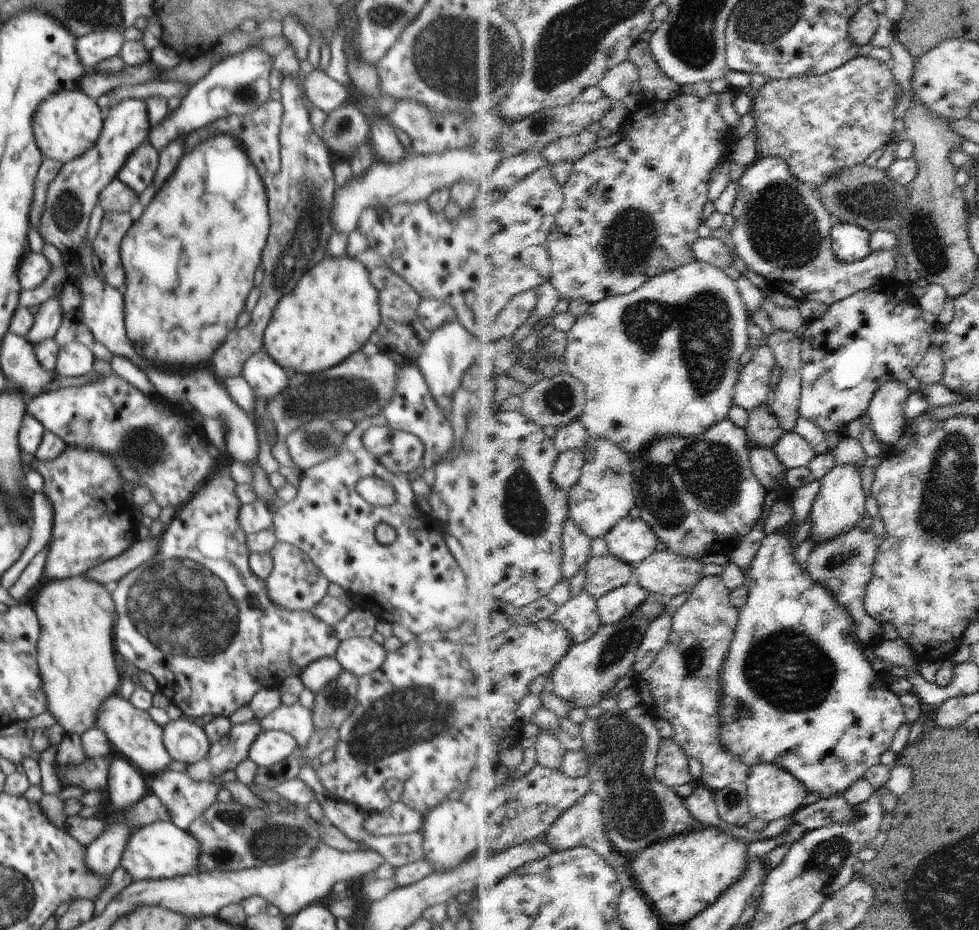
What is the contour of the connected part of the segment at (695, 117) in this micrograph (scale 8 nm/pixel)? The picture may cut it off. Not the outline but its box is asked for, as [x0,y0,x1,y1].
[550,92,732,304]

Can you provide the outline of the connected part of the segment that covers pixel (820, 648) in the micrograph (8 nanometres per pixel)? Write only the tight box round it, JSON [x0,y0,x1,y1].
[721,523,908,799]

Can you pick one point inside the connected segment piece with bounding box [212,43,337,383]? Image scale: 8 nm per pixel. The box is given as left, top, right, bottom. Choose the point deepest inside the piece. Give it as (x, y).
(304, 188)

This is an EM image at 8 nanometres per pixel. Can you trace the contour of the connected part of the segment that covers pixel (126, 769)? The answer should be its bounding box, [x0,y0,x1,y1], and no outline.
[108,758,146,810]

